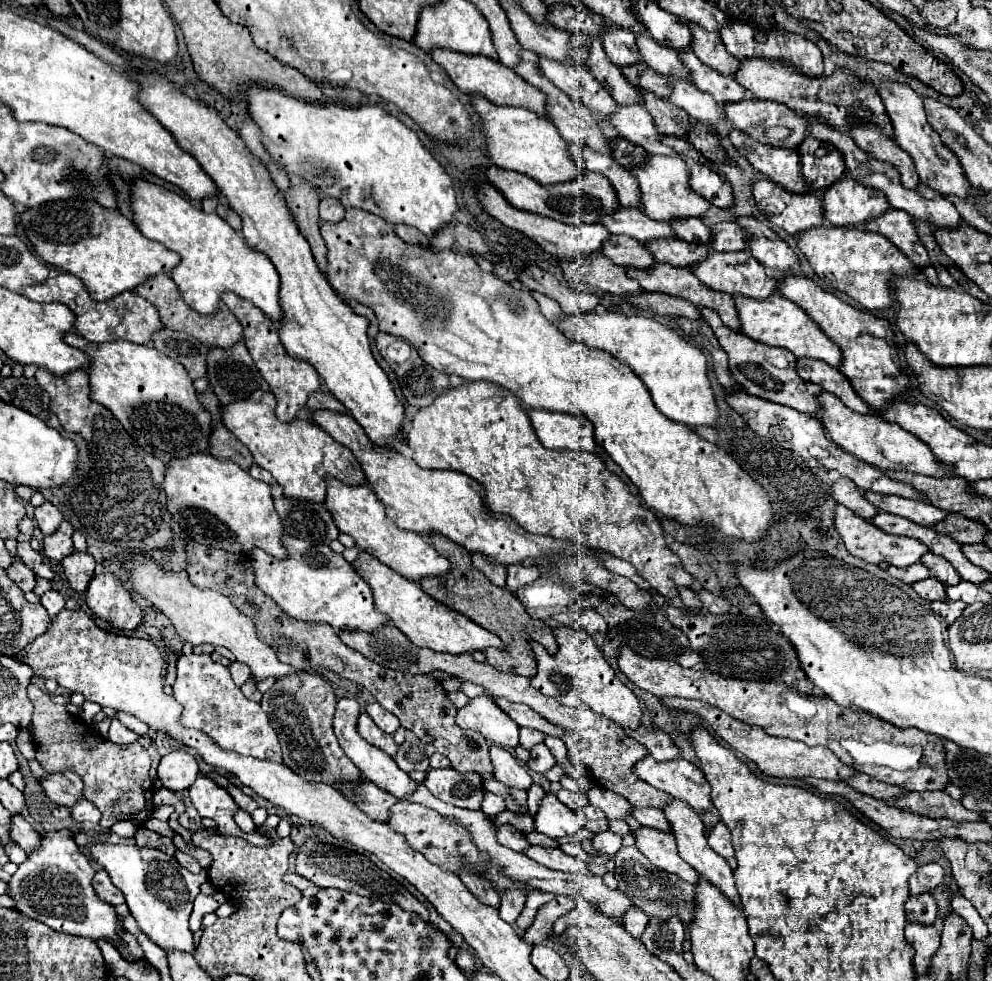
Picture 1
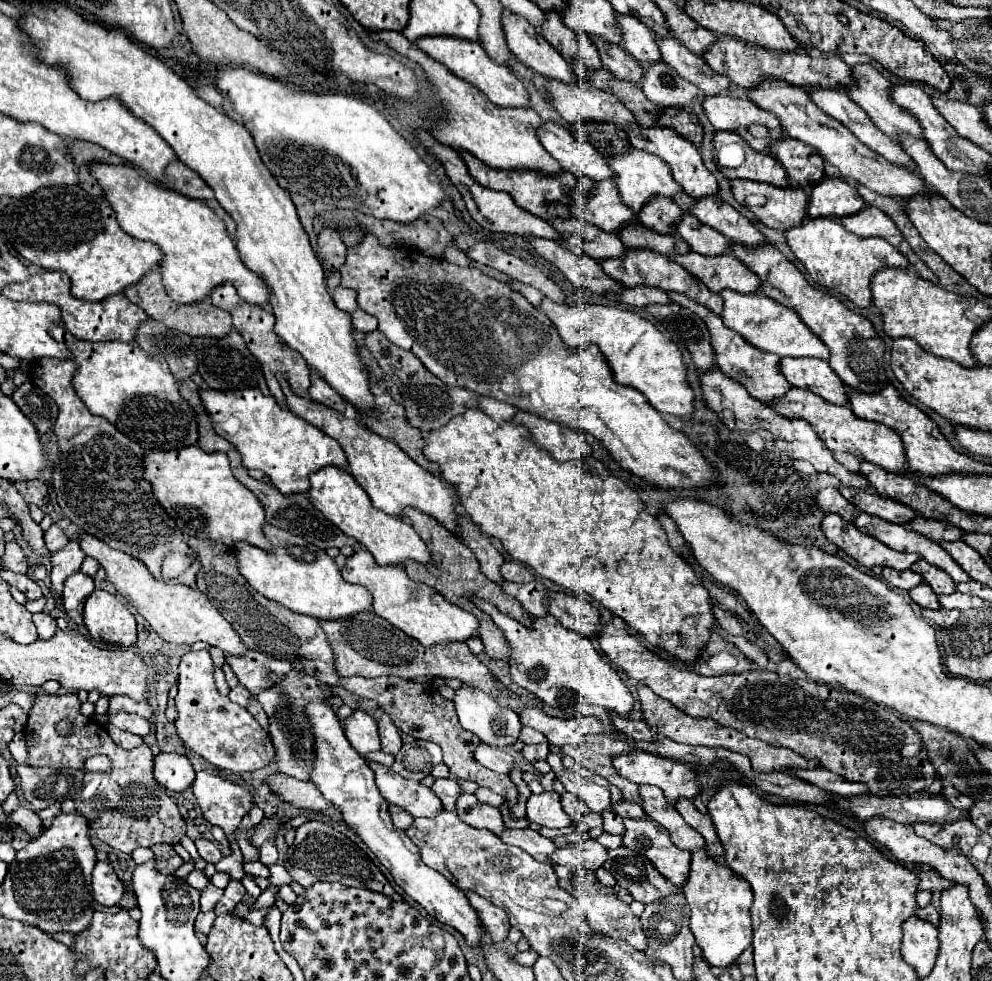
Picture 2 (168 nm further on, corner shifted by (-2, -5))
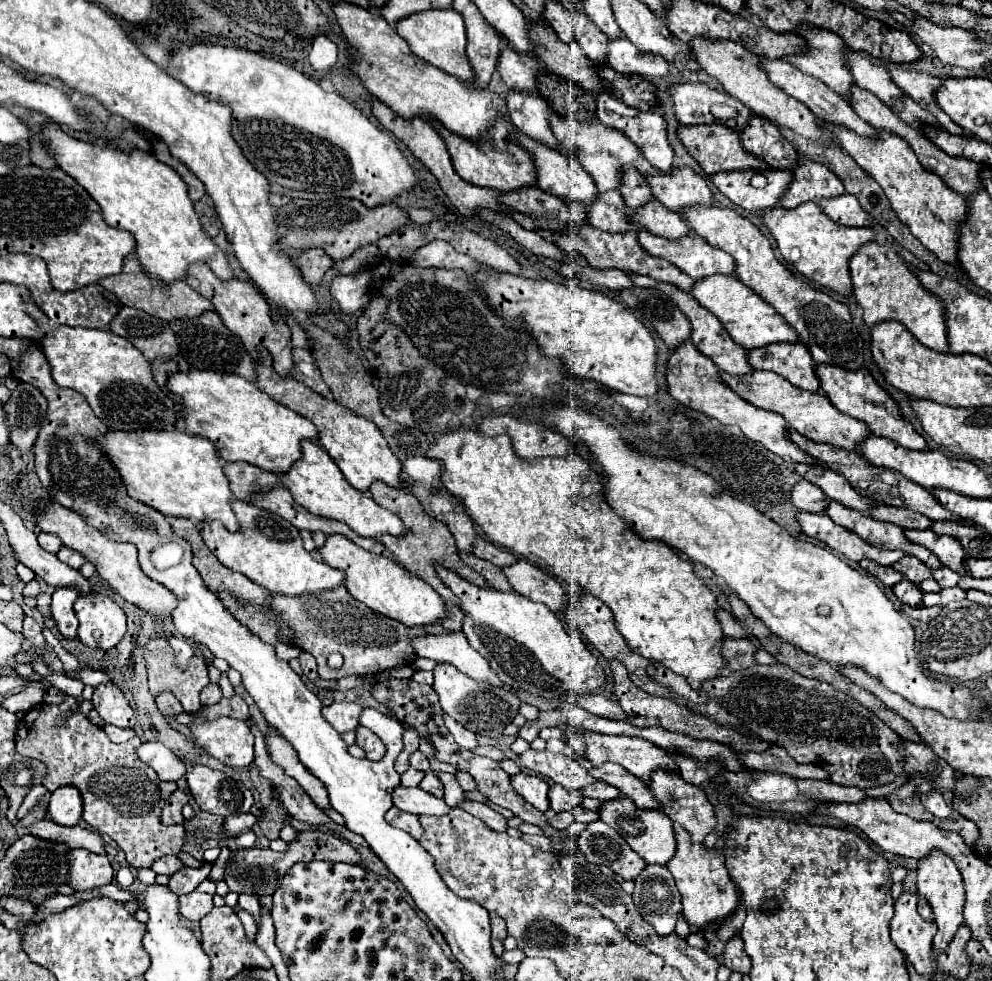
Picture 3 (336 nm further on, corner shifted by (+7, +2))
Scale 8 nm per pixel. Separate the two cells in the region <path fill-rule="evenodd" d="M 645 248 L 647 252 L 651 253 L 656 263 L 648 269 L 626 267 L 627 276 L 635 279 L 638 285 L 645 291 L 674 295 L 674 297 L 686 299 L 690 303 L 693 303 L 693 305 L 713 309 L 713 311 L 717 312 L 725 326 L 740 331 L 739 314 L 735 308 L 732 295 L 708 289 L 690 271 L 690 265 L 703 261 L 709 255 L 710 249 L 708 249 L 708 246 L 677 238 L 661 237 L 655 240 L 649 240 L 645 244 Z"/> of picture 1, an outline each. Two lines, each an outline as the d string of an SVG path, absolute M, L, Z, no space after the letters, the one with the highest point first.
M658 238L645 244L647 252L659 263L668 263L675 267L687 267L703 261L710 253L708 246L683 241L677 238Z
M656 262L648 269L626 267L626 273L627 276L631 277L631 279L635 279L638 285L645 291L674 295L674 297L686 299L690 303L693 303L693 305L713 309L713 311L717 312L725 326L736 331L740 331L739 314L735 308L732 295L708 289L707 286L703 285L703 283L701 283L701 281L693 275L690 268L675 267L674 265L669 265L668 263Z

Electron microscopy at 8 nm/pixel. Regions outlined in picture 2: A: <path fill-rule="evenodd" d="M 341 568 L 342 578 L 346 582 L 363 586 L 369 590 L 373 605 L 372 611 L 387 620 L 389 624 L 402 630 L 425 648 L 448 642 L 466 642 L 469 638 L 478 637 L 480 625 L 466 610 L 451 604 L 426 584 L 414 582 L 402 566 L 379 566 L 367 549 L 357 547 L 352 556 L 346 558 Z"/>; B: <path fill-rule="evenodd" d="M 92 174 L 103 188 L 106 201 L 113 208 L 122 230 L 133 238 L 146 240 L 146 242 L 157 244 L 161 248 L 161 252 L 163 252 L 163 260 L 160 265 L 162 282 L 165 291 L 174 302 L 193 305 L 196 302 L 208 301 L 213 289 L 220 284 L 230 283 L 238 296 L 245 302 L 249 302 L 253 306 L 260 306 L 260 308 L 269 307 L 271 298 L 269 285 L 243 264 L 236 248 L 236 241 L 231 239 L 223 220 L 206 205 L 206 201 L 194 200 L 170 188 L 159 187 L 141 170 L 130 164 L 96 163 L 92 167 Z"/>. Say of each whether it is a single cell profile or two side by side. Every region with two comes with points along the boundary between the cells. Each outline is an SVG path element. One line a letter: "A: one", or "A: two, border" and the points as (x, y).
A: one
B: one

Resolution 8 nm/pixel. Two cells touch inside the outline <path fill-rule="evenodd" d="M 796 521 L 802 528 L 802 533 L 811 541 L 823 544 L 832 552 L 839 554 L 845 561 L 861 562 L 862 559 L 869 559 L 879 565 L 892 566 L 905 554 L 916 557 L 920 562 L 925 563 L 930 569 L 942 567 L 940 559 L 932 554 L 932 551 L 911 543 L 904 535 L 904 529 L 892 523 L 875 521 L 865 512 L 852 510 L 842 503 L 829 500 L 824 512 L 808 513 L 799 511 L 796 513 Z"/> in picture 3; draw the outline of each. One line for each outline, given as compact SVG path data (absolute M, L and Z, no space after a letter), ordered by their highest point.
M829 500L824 512L836 525L844 527L847 531L856 533L858 537L874 547L889 550L902 550L905 554L916 557L920 562L925 563L930 569L942 567L940 559L932 554L932 551L911 543L904 535L904 529L892 523L875 521L865 512L852 510L842 503Z
M796 513L796 521L802 533L811 541L823 544L832 552L839 554L845 561L861 562L869 559L879 565L892 566L904 557L902 550L889 550L874 547L856 535L836 525L826 513Z

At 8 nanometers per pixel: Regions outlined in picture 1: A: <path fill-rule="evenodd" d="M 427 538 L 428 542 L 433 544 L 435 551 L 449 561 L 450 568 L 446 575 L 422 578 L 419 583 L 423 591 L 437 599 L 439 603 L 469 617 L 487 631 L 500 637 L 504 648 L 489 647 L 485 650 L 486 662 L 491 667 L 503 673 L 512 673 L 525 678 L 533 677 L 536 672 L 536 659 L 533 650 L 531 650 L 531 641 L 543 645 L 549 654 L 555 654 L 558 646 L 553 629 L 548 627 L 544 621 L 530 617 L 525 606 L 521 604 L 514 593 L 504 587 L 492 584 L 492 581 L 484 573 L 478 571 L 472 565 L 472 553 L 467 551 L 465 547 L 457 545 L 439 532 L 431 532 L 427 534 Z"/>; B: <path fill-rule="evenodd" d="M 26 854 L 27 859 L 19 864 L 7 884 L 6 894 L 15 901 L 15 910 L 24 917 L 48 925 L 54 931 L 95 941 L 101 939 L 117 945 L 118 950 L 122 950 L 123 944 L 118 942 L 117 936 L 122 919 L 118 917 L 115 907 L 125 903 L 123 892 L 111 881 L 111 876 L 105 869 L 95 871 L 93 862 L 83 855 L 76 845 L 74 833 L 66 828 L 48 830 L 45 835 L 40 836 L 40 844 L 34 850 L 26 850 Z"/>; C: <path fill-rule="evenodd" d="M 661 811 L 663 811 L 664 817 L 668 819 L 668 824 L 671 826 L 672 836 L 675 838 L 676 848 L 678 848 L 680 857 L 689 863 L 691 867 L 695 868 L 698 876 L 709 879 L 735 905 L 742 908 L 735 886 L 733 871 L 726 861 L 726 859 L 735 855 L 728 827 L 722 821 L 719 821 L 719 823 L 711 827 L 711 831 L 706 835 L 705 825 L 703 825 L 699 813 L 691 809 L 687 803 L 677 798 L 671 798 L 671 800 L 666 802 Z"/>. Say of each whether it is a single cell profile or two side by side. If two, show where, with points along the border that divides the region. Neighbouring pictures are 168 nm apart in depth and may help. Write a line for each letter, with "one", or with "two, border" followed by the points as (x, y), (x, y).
A: one
B: two, border (96, 872), (91, 879), (92, 889), (103, 901), (114, 907)
C: two, border (707, 835), (707, 843), (725, 859)

